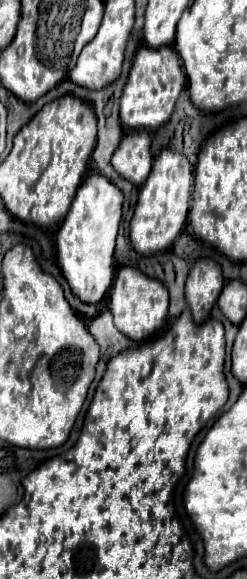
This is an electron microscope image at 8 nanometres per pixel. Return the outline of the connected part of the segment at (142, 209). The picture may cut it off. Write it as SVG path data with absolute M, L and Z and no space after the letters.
M170 148L160 150L160 154L152 164L150 176L140 186L138 204L134 208L134 216L130 222L130 242L136 252L148 256L172 246L176 236L182 232L190 210L192 178L194 178L194 168L182 152Z

